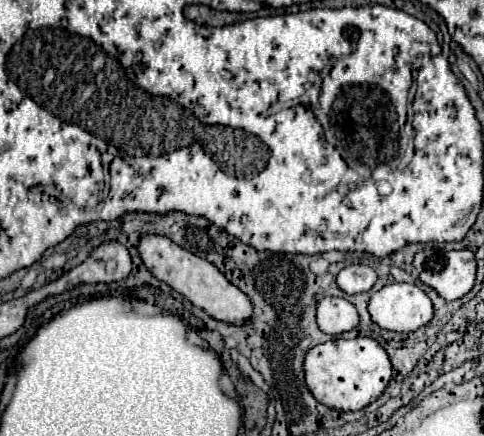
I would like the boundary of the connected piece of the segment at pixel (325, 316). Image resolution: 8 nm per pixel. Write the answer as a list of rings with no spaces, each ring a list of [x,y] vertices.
[[[324,297],[318,301],[316,321],[324,333],[338,335],[352,331],[358,325],[358,313],[344,297]]]

